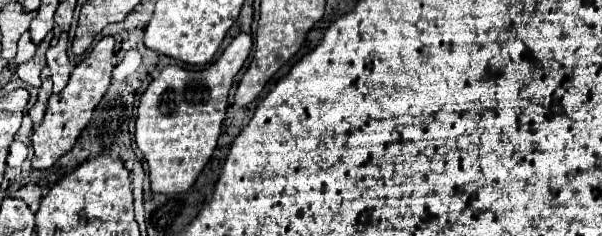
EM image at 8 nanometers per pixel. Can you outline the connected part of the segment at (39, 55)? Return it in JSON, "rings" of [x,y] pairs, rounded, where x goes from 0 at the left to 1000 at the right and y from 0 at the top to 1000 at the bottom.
{"rings":[[[80,140],[80,148],[73,157],[73,174],[63,191],[60,233],[56,233],[50,258],[30,275],[30,292],[27,292],[27,318],[30,318],[40,352],[47,352],[47,360],[53,360],[53,369],[60,369],[60,377],[66,369],[66,301],[76,284],[76,216],[80,216],[80,199],[83,199],[83,165],[86,165],[86,140]]]}

